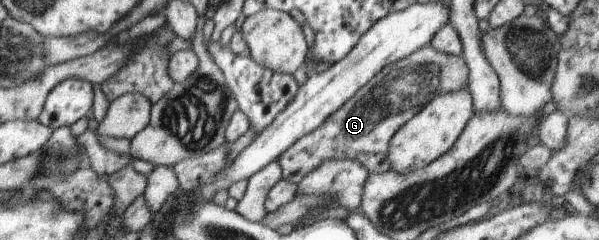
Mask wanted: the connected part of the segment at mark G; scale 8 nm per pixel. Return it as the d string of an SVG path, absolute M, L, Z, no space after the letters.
M428 45L386 65L318 129L300 137L280 155L278 162L282 178L290 183L300 183L310 171L318 169L328 159L358 161L370 174L387 172L391 169L388 146L394 133L434 97L442 93L456 93L458 89L468 89L468 66L464 56L449 56Z

